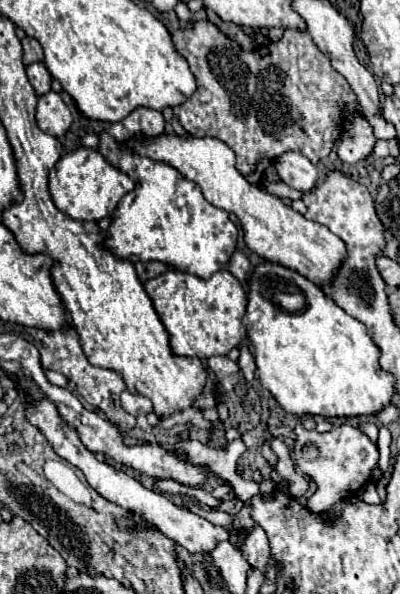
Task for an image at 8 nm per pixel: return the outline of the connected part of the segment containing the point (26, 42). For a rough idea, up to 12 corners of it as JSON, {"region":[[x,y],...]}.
{"region":[[25,37],[23,63],[43,61],[43,49],[37,39]]}

